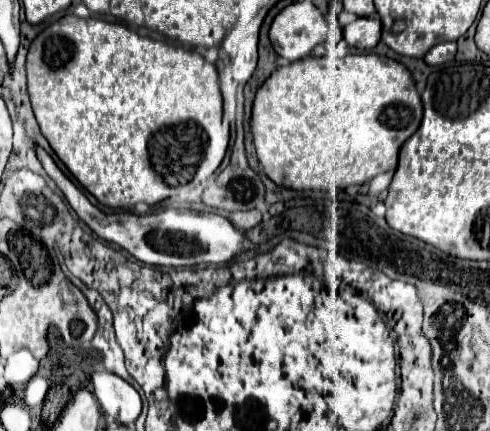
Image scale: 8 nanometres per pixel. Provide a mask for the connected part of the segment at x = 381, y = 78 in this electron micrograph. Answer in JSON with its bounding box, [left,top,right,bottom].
[252,54,422,192]

